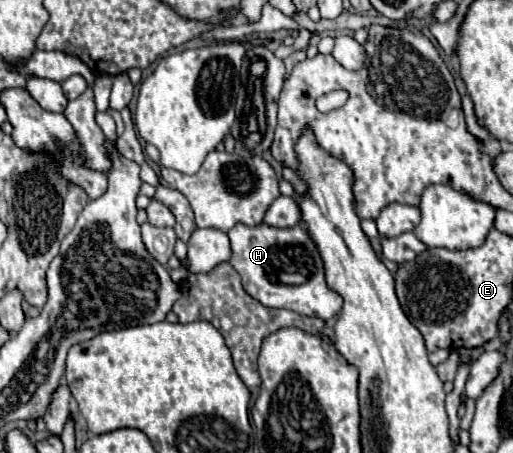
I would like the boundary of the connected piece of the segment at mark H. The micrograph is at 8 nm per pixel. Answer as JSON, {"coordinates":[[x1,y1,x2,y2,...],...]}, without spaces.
{"coordinates":[[235,225,229,231,231,239,231,265,241,275,241,283,247,295,257,299,269,309,291,309,301,315,331,319,341,311,343,299,331,291,323,277,323,261,317,253,313,239,301,225,275,229,269,225]]}

